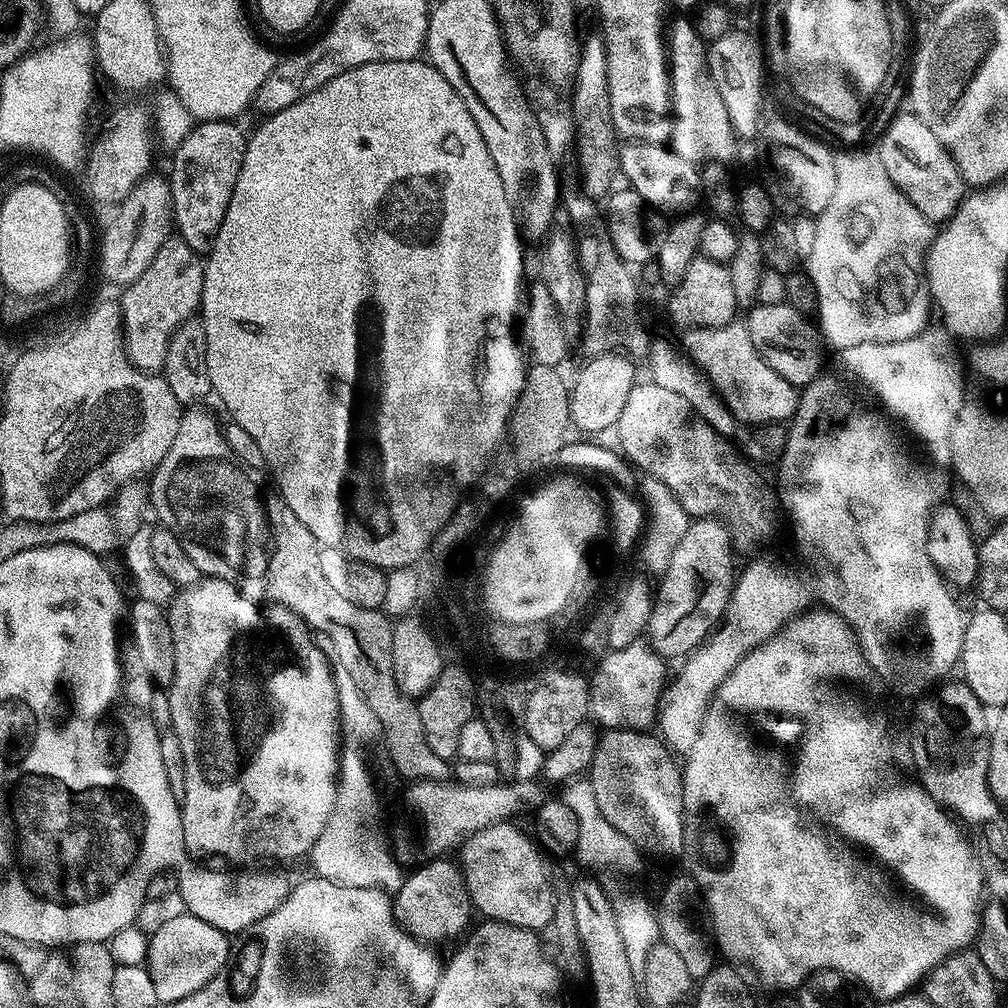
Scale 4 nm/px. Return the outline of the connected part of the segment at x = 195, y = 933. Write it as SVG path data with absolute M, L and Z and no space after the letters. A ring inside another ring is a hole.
M187 914L164 923L159 930L151 933L146 967L161 1005L170 1006L178 998L186 998L186 994L202 990L210 978L225 971L230 960L228 940L226 933L210 926L210 922L202 922L202 918Z

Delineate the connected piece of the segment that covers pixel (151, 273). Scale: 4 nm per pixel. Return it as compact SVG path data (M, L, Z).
M173 234L166 242L162 242L162 246L158 246L158 254L154 254L150 266L146 266L146 270L142 270L142 274L138 274L138 278L134 278L134 282L121 291L124 293L118 296L118 303L120 316L124 320L124 349L128 351L130 362L135 368L141 368L144 372L163 369L167 344L173 332L183 322L197 315L204 285L204 266L201 253L190 250L179 234Z

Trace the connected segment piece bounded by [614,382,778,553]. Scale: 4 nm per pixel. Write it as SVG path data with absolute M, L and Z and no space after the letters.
M638 382L630 390L630 398L626 398L626 406L622 410L622 415L619 416L618 422L614 429L614 435L620 439L619 451L626 457L628 464L635 466L639 471L644 471L648 478L664 482L666 486L674 492L674 498L682 504L692 518L711 518L720 521L721 524L727 528L730 538L732 539L732 547L737 553L752 552L755 548L760 548L764 544L764 540L768 540L772 536L772 523L776 520L776 512L772 507L777 507L778 500L772 492L768 489L768 484L759 476L757 469L731 443L733 442L729 437L721 436L720 433L715 432L700 415L695 412L690 406L690 402L686 402L686 398L682 398L679 394L674 394L670 390L666 390L663 386L651 382Z

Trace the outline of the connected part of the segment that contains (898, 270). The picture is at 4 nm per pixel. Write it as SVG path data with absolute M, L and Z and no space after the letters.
M840 150L840 152L835 153L834 194L830 197L830 206L826 206L826 210L822 210L819 216L815 217L814 247L810 249L810 254L806 257L806 264L808 264L806 265L806 271L808 277L814 282L814 290L816 291L816 306L818 317L820 316L818 328L823 339L827 343L829 340L834 346L833 349L836 350L849 348L850 346L862 346L863 344L906 342L925 331L923 328L928 324L928 308L930 312L928 285L922 273L924 271L924 258L928 254L928 247L931 246L934 235L933 221L926 219L918 210L918 206L914 206L910 202L910 198L906 198L906 194L902 194L902 190L898 190L898 186L894 186L894 182L890 182L890 174L886 174L886 166L882 166L879 151L856 151L860 150Z

